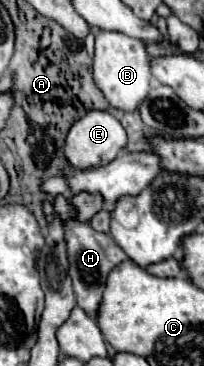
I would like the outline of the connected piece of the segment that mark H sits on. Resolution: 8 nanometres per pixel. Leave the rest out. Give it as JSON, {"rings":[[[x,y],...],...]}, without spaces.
{"rings":[[[57,194],[53,198],[53,208],[55,208],[55,216],[63,222],[63,230],[65,230],[65,246],[67,246],[67,254],[69,254],[69,276],[73,280],[73,292],[75,292],[75,298],[77,298],[77,306],[85,308],[85,312],[89,312],[89,316],[95,316],[109,272],[117,264],[125,262],[127,254],[115,244],[111,234],[97,232],[97,230],[91,228],[91,224],[79,222],[77,210],[71,204],[69,196]]]}

